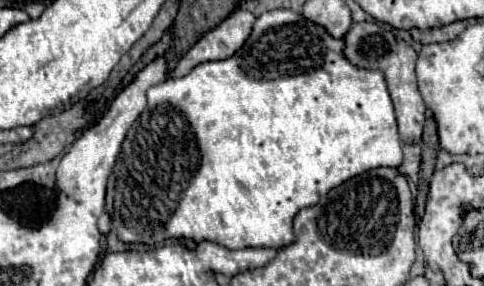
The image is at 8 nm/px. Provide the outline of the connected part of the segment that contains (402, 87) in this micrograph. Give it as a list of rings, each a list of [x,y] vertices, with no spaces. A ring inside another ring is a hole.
[[[358,22],[344,36],[344,56],[356,68],[384,72],[388,92],[390,92],[390,98],[392,98],[394,110],[396,110],[400,140],[404,144],[418,144],[422,138],[426,106],[418,92],[418,82],[416,82],[416,72],[414,72],[416,52],[412,50],[412,46],[406,44],[404,40],[398,40],[390,30],[386,30],[374,22]]]

